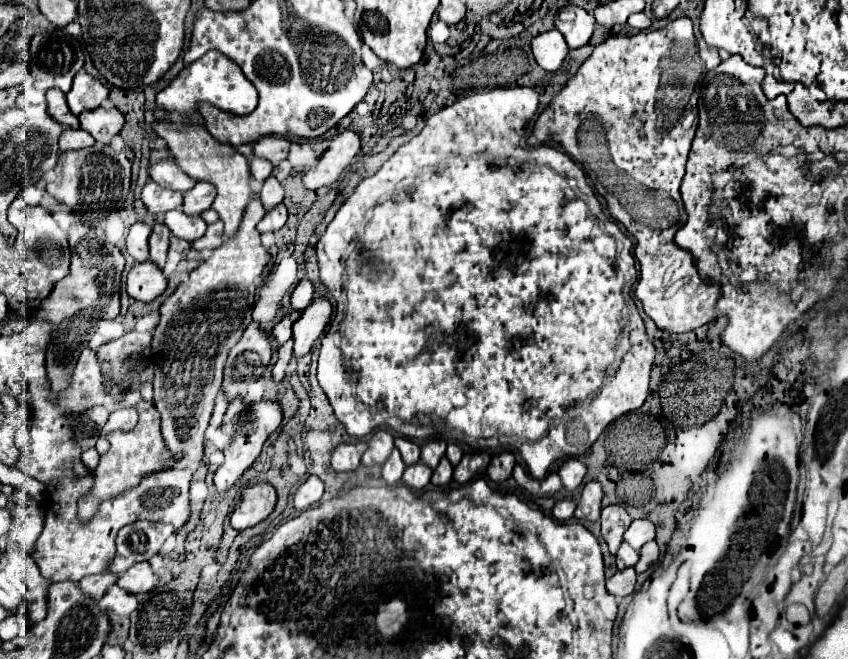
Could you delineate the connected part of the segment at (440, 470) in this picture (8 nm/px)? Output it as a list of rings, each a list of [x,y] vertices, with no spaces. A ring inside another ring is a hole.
[[[443,456],[443,460],[439,462],[439,466],[433,470],[431,484],[433,484],[433,486],[447,486],[451,480],[453,480],[453,466],[451,466],[449,460]]]

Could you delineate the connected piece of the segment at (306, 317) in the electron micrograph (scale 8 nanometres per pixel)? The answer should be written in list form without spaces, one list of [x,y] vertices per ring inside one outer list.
[[[315,296],[313,302],[303,310],[301,318],[293,322],[293,342],[295,356],[303,356],[311,350],[311,344],[319,340],[331,318],[331,302],[325,296]]]

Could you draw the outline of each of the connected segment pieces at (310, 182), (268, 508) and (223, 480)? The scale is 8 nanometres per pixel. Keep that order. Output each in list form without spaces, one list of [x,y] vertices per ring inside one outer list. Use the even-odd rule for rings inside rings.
[[[345,130],[345,132],[337,134],[331,140],[325,154],[319,158],[317,166],[311,168],[303,176],[305,188],[317,190],[317,188],[323,188],[323,186],[331,186],[339,178],[339,174],[351,164],[351,160],[357,156],[359,150],[361,150],[359,136],[355,132]]]
[[[259,482],[255,486],[245,488],[241,500],[237,502],[231,514],[231,526],[235,530],[245,530],[259,524],[273,512],[275,500],[277,500],[275,488],[271,488],[271,484],[267,482]]]
[[[241,398],[239,400],[233,400],[223,416],[223,424],[221,428],[223,430],[233,430],[231,432],[231,442],[229,446],[225,446],[223,454],[225,454],[225,462],[219,466],[219,470],[215,472],[215,488],[219,492],[225,492],[229,490],[239,478],[241,474],[251,468],[251,464],[257,460],[265,440],[281,426],[283,422],[283,410],[279,406],[279,402],[273,402],[273,400],[259,400],[255,404],[245,404]]]

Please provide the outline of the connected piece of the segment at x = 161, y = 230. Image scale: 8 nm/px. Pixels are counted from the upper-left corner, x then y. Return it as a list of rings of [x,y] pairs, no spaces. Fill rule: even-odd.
[[[155,224],[153,226],[153,232],[149,236],[149,250],[151,250],[151,260],[163,268],[165,266],[165,260],[167,260],[167,250],[169,250],[169,238],[171,238],[171,232],[165,224]]]

